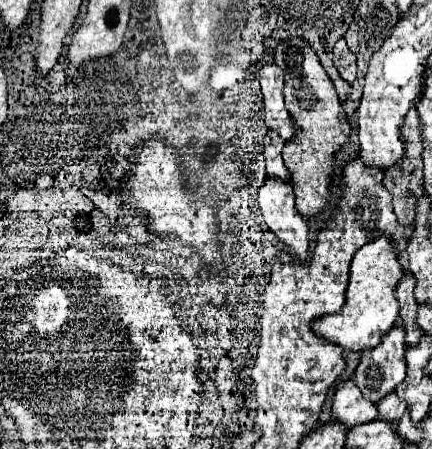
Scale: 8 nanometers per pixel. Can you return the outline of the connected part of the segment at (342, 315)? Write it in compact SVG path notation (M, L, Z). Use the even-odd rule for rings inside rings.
M380 236L374 242L362 246L354 254L350 264L350 282L346 288L344 306L340 308L340 312L316 318L310 324L312 332L332 344L338 344L348 352L376 348L380 344L380 338L394 326L394 320L398 318L398 300L394 296L394 290L402 274L404 268L400 266L398 254L386 236Z

